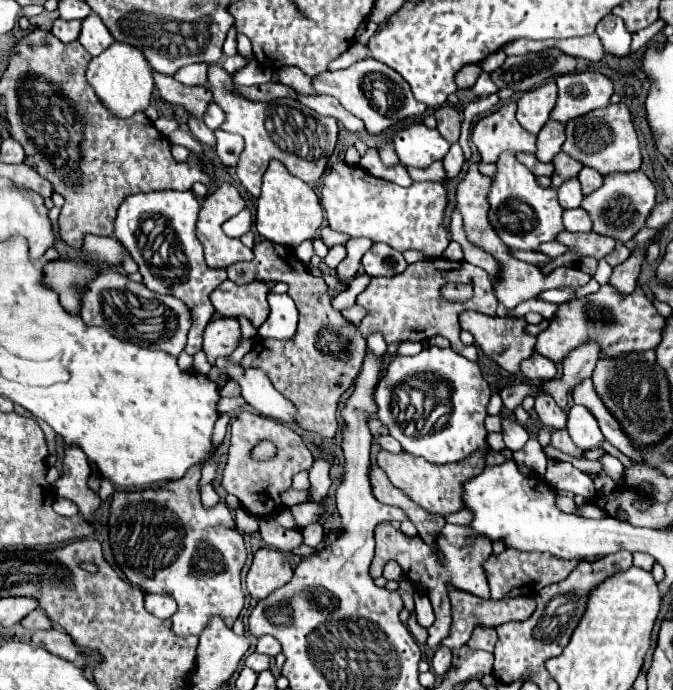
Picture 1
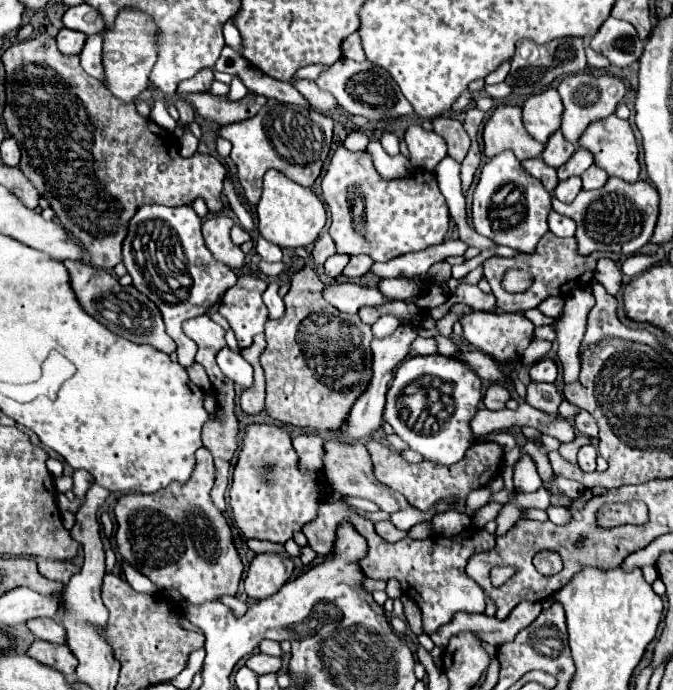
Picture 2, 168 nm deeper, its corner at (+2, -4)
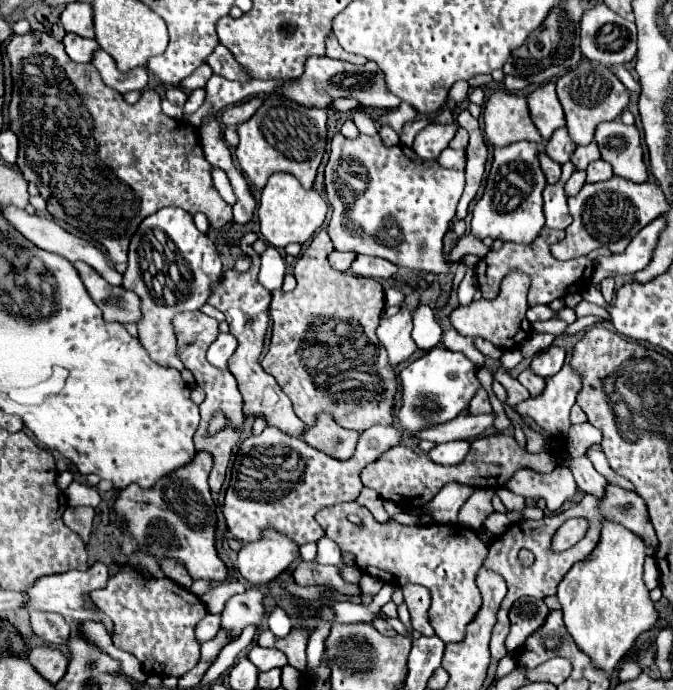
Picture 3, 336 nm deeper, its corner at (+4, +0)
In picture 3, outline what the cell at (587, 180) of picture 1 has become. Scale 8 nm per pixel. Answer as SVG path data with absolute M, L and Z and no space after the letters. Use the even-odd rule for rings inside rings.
M594 160L588 168L586 168L586 182L604 182L604 180L610 180L614 176L612 172L612 166L604 160Z

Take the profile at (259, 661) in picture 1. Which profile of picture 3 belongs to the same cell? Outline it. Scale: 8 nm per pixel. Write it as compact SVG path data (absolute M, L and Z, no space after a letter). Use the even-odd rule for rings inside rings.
M258 644L250 650L248 658L250 658L250 662L252 662L260 672L266 672L266 670L276 668L276 666L282 668L282 666L288 664L288 662L286 662L286 656L284 656L280 650L276 650L276 648L260 648Z

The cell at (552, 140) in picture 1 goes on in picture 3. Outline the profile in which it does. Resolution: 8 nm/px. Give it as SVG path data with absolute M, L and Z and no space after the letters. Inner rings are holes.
M560 128L560 130L556 130L556 132L552 134L552 138L548 140L548 144L546 144L546 154L548 154L554 162L558 162L558 164L566 164L566 162L570 160L570 156L572 156L574 148L576 148L576 144L572 144L566 128Z

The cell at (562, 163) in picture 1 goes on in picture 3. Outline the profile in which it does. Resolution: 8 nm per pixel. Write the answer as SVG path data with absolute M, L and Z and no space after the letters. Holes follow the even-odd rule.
M590 142L590 144L586 144L586 146L578 146L576 152L572 154L572 160L570 160L570 162L574 164L576 170L586 170L586 166L588 166L590 162L594 162L596 158L600 158L598 146L596 146L596 142Z

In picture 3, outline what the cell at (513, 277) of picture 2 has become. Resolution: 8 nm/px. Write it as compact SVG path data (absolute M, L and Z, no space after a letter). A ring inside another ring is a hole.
M512 270L504 276L502 284L500 284L500 294L494 300L478 300L472 302L468 306L458 306L452 314L450 314L450 322L452 326L462 334L462 336L480 336L488 342L492 342L496 348L502 350L514 350L520 348L520 344L528 338L530 334L530 324L526 320L526 294L530 288L530 276L524 274L522 270Z

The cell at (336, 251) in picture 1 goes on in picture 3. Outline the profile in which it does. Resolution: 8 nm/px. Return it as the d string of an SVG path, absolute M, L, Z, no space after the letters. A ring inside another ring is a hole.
M334 250L328 256L328 262L334 270L350 270L350 264L352 264L354 258L356 258L356 254L352 254L352 252L336 252Z

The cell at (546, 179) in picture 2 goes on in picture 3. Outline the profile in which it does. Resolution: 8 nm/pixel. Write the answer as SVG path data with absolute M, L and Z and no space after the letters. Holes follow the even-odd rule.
M544 152L538 154L538 160L540 160L540 166L542 166L542 172L548 180L548 184L556 184L558 178L560 178L560 164L556 164L554 160L550 160Z

